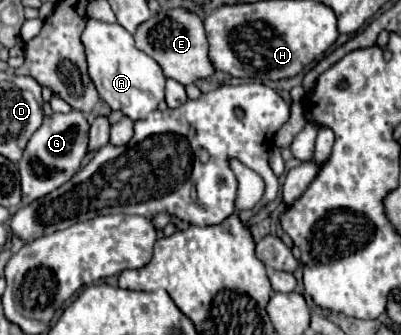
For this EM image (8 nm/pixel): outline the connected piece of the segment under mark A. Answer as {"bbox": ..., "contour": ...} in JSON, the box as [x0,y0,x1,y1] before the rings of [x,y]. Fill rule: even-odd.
{"bbox":[82,19,164,121],"contour":[[[88,19],[82,31],[82,45],[88,57],[88,73],[100,93],[100,97],[112,107],[120,109],[132,121],[146,117],[164,99],[164,73],[160,65],[136,49],[134,37],[118,23],[104,23]]]}

